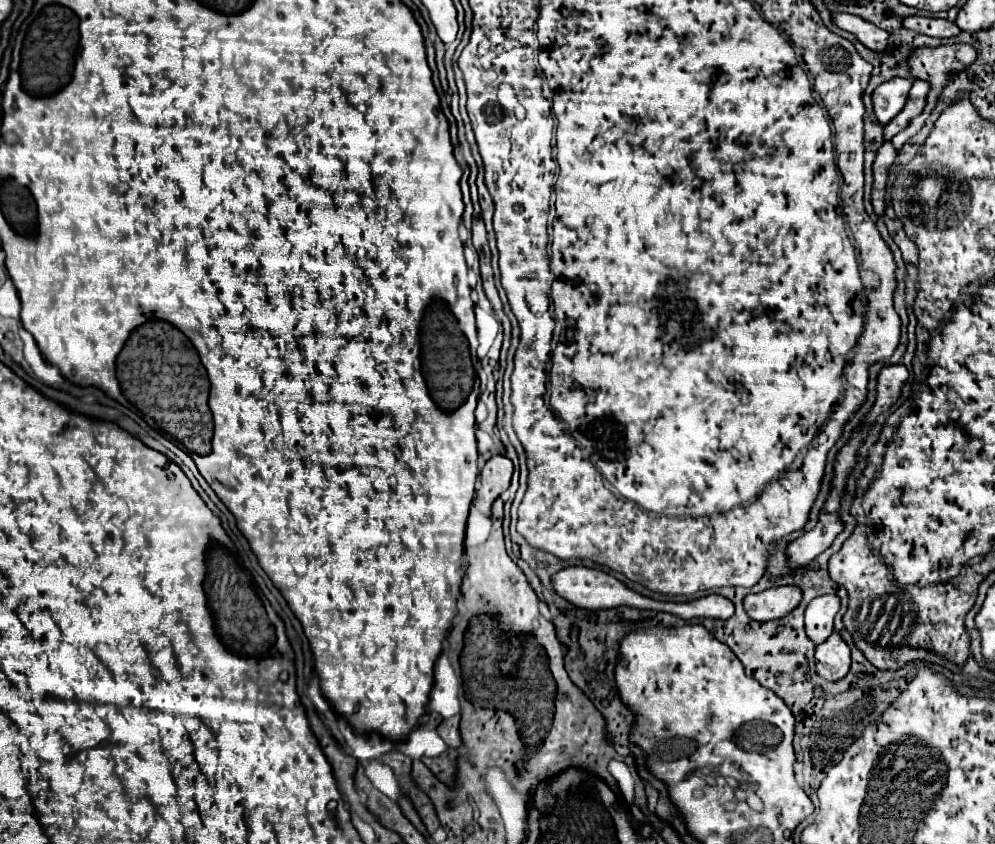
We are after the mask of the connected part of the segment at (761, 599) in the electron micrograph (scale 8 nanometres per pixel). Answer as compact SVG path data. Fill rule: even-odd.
M777 585L757 595L747 595L743 599L745 611L755 621L781 619L791 613L803 599L803 593L797 585Z

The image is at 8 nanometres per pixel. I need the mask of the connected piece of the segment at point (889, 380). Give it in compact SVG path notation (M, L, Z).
M889 365L889 367L883 367L879 377L877 377L877 401L869 413L869 417L865 421L871 421L875 423L875 419L885 413L901 395L901 387L905 385L909 377L909 371L905 365Z

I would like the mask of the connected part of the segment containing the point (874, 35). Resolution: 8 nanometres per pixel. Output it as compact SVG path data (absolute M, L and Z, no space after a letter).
M837 13L833 15L835 25L839 25L841 29L853 33L863 45L867 45L871 51L885 51L887 43L889 43L889 33L881 31L877 25L857 17L857 15L845 15L845 13Z

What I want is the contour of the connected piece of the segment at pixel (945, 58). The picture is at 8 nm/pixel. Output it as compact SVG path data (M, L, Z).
M941 45L941 47L917 49L917 53L913 53L913 57L909 59L913 77L925 79L931 83L931 91L927 95L927 105L923 111L925 117L931 115L939 99L939 93L949 81L947 77L971 65L975 61L975 55L977 51L971 45Z

